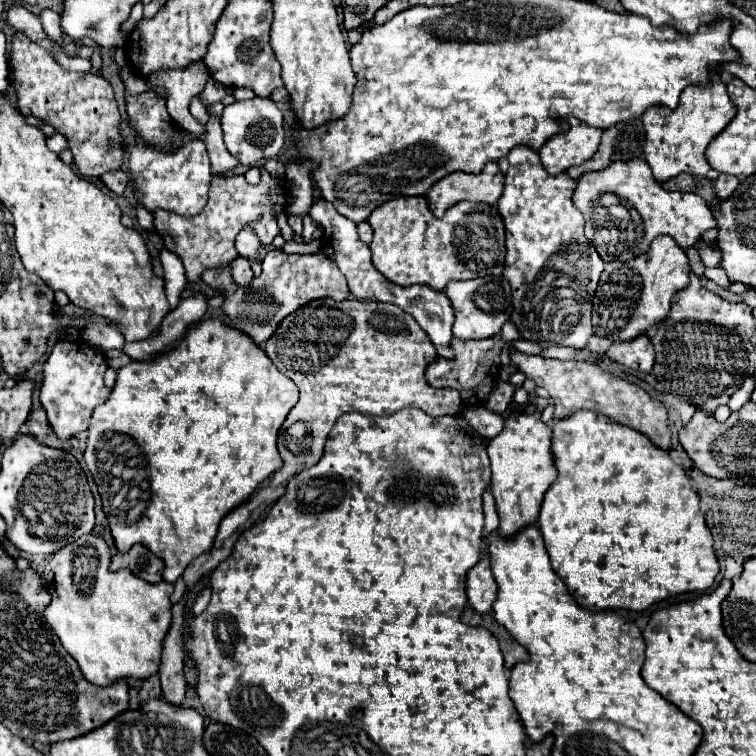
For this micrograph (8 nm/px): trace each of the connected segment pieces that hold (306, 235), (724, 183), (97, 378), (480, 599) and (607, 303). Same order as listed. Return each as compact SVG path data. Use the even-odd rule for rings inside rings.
M304 216L304 230L302 230L302 238L308 242L312 238L320 238L322 236L322 228L310 218L310 216Z
M720 174L718 180L714 182L714 190L716 190L716 194L718 194L722 200L726 200L726 198L732 196L732 192L738 188L738 184L740 184L740 180L738 180L736 176Z
M82 338L72 340L58 340L52 348L48 360L44 362L44 376L40 386L40 404L48 414L48 422L58 438L66 440L80 430L88 428L88 420L92 410L102 404L110 390L104 386L102 378L106 372L106 358L104 354L84 342Z
M484 556L476 564L476 568L472 568L472 572L468 572L466 592L468 592L470 606L478 614L492 612L492 604L496 602L496 594L498 594L498 584L496 584L496 580L492 576L488 556Z
M656 236L646 254L640 254L622 266L620 262L606 264L598 282L596 300L592 300L594 332L610 336L612 340L632 340L644 334L652 324L666 318L674 294L688 286L688 274L688 256L672 236Z

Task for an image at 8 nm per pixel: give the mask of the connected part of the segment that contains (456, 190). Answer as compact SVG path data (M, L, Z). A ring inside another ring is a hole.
M488 162L478 176L466 172L452 172L444 176L436 182L436 188L428 192L428 206L436 216L444 216L444 212L460 200L496 204L502 190L504 174L500 172L498 162Z

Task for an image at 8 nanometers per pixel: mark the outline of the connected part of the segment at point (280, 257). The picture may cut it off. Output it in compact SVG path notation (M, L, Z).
M272 250L262 260L262 276L254 278L250 288L240 288L230 274L230 268L216 268L216 272L204 272L202 280L224 292L226 302L222 310L230 316L230 326L252 336L256 344L266 342L280 320L292 314L296 308L308 304L318 298L334 298L344 300L350 296L348 284L334 264L324 252L318 254L286 254L282 250Z

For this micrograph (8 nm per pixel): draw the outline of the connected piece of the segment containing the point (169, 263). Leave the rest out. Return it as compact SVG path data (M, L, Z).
M162 250L160 252L160 262L164 268L164 280L166 280L166 296L170 302L170 308L178 306L178 296L186 284L186 276L184 276L184 266L180 262L180 258L174 252Z

